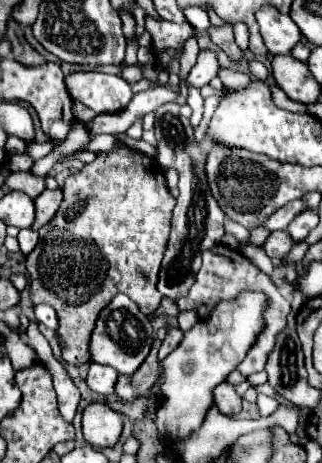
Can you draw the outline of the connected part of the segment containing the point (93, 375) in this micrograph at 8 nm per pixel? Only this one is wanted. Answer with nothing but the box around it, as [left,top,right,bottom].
[86,363,118,395]

